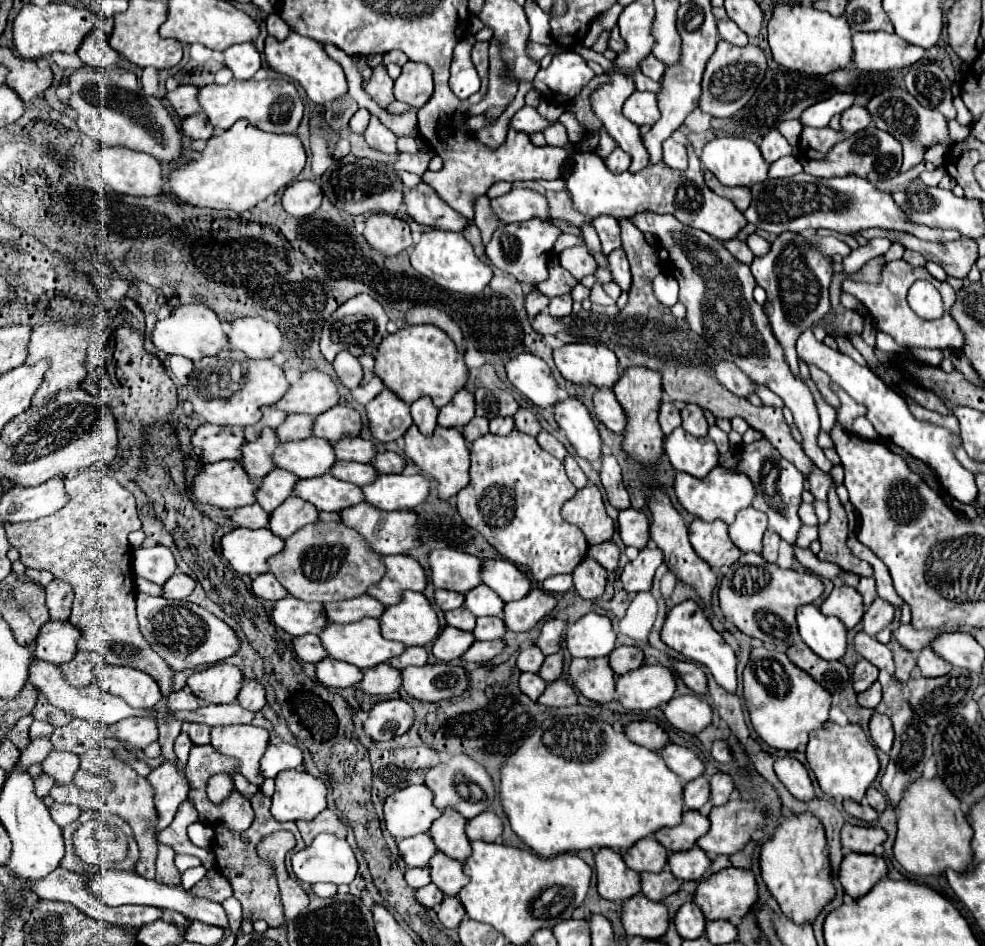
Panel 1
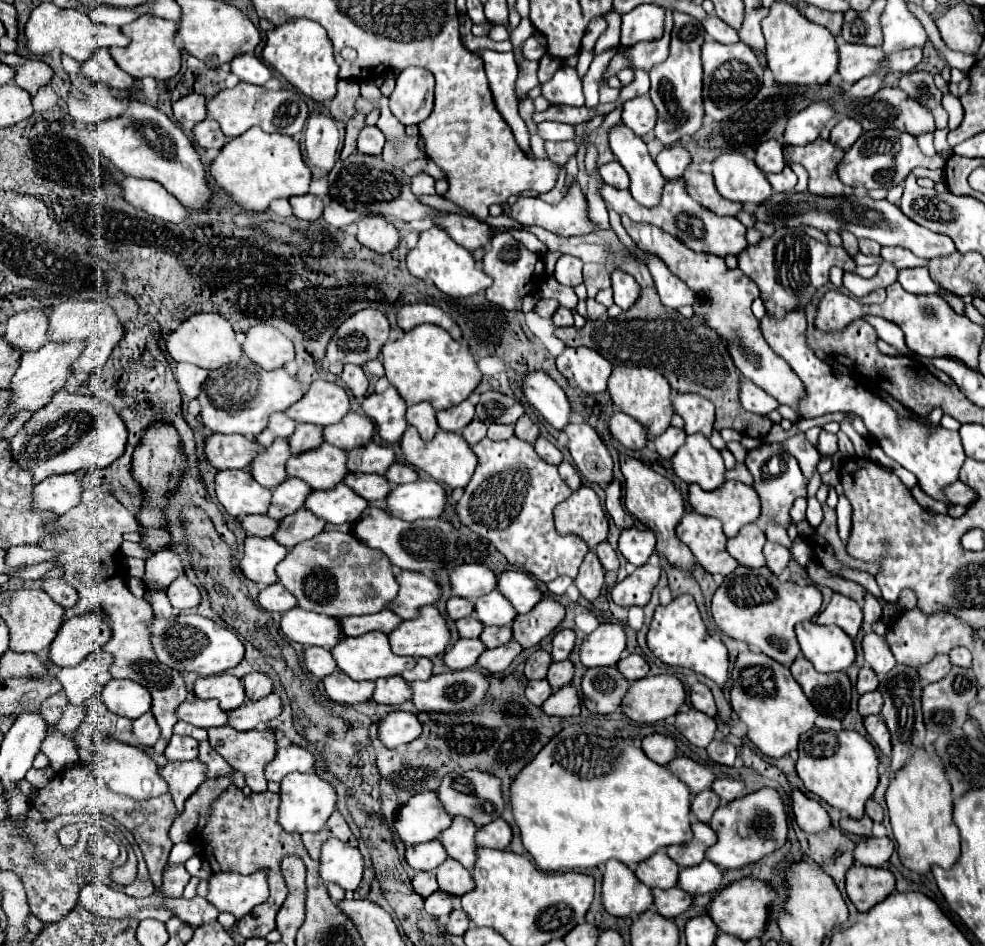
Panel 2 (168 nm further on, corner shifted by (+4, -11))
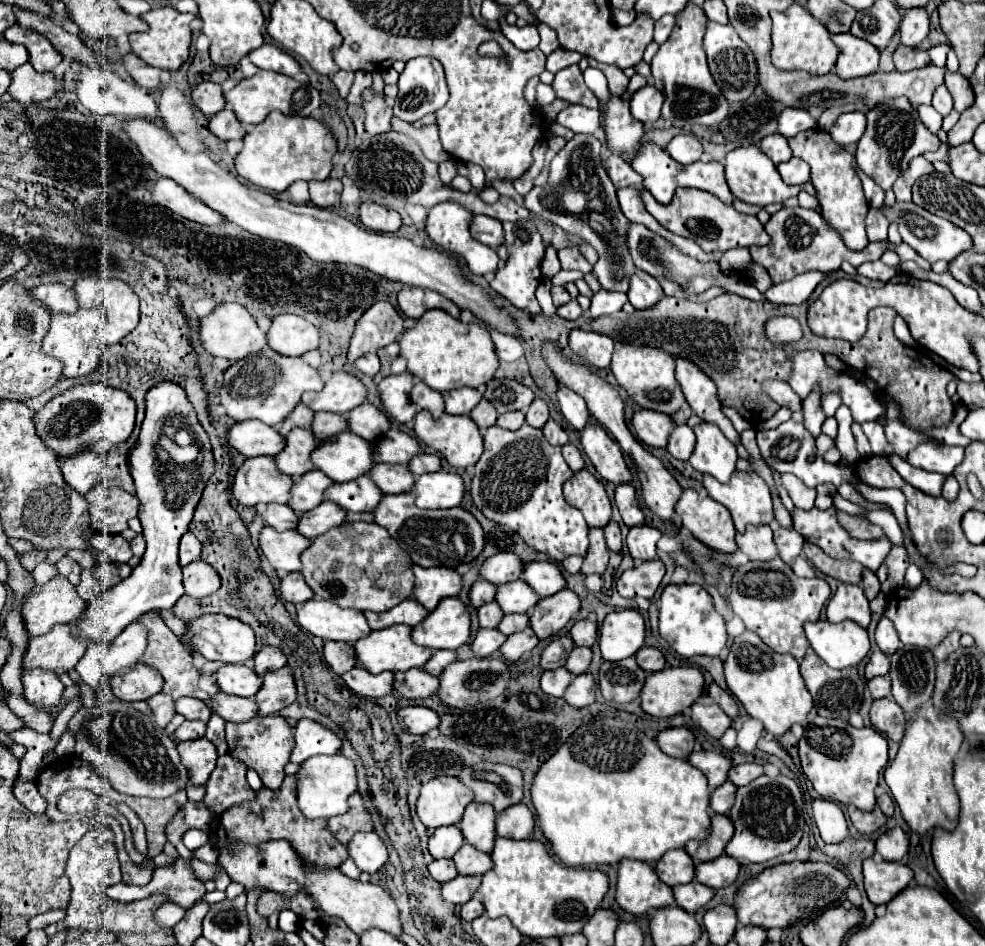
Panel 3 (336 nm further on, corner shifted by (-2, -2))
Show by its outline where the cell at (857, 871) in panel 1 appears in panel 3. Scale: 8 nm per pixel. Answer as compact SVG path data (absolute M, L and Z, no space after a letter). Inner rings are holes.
M864 860L864 888L872 904L888 904L912 878L914 872L898 862Z

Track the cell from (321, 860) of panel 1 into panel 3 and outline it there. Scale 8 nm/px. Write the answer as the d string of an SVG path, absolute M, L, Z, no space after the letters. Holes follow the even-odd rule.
M356 832L348 842L350 858L362 872L378 872L388 862L388 850L376 832Z

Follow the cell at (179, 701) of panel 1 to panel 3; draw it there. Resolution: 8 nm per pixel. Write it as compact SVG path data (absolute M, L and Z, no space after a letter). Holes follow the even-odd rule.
M218 692L208 702L216 714L220 714L226 722L248 722L258 716L258 708L254 698L240 698Z

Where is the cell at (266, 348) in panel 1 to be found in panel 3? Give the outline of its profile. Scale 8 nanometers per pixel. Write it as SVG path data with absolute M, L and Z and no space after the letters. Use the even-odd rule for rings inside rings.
M282 314L272 320L268 344L284 356L302 356L320 344L320 332L304 318Z

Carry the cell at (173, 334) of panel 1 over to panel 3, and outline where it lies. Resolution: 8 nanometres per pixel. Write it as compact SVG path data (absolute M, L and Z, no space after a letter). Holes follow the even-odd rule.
M220 304L212 314L202 318L198 338L200 338L200 344L212 356L222 356L222 358L228 358L228 360L242 360L250 354L260 352L268 344L266 332L262 332L258 328L252 314L240 304Z

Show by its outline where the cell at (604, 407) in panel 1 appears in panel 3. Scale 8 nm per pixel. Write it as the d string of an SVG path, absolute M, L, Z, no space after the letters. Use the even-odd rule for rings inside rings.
M638 410L632 418L632 426L640 442L652 448L666 448L668 436L676 426L670 416L652 410Z

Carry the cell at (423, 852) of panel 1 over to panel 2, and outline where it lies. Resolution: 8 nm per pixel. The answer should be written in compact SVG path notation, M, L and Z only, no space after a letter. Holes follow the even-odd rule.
M428 841L428 843L420 843L420 845L412 845L406 847L406 863L414 869L414 871L432 871L436 869L442 861L448 859L444 847L440 845L440 841Z

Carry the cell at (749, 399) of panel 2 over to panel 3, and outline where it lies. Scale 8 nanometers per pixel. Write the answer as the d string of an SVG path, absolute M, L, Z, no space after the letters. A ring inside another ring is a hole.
M768 380L768 382L764 384L764 392L766 392L772 400L776 400L780 406L790 408L792 412L798 412L798 410L800 410L802 400L800 400L800 396L796 396L796 392L792 392L792 388L790 388L788 382Z

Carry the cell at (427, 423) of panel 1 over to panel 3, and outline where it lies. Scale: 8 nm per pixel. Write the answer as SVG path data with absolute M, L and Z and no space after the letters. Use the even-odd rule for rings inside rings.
M416 380L414 390L412 390L412 402L420 408L420 410L430 410L432 416L440 418L444 414L444 398L440 392L428 388L424 382Z

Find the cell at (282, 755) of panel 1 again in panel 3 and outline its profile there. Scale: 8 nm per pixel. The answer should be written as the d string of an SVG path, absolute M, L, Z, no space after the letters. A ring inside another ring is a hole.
M304 718L296 726L296 746L292 752L292 762L302 764L316 754L336 754L340 746L342 740L338 734L314 720Z

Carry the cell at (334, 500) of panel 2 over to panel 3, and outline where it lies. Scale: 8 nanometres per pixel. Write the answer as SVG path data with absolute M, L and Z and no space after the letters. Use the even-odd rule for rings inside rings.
M360 476L358 480L344 484L332 484L324 494L346 512L374 512L380 496L384 496L368 476Z

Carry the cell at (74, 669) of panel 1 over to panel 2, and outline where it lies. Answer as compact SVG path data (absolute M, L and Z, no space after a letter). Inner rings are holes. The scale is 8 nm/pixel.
M98 649L82 659L76 667L64 667L58 671L58 681L62 683L66 697L72 705L86 703L94 693L100 693L104 685L112 679L110 675L112 657Z

